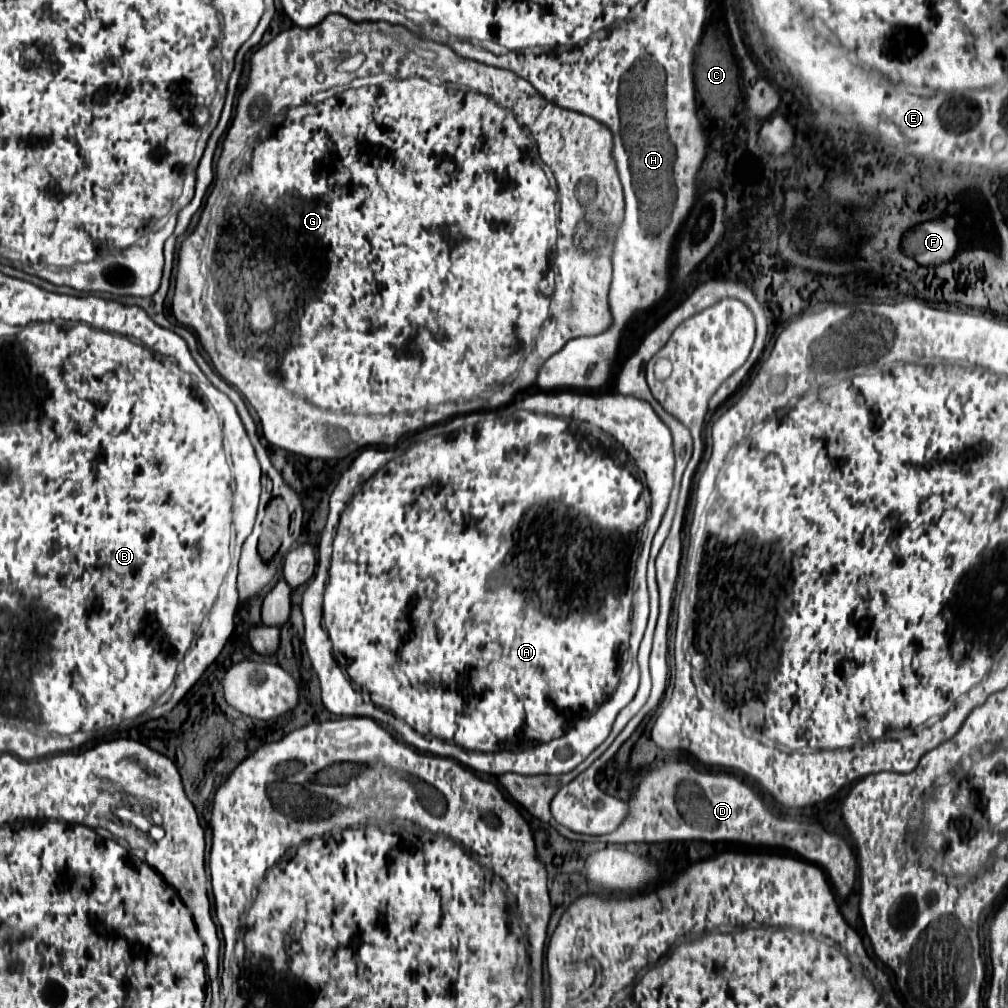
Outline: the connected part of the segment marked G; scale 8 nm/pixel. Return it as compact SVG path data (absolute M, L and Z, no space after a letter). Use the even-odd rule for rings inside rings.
M340 14L326 16L324 22L310 30L292 26L252 54L250 84L238 96L236 116L224 140L212 191L205 201L196 230L180 246L172 313L178 323L192 328L198 334L203 350L212 358L215 371L228 384L238 388L238 392L256 410L264 438L272 446L306 458L344 458L364 446L392 446L400 436L426 428L428 424L436 424L458 414L506 406L512 402L518 390L526 390L536 382L536 374L542 362L562 350L568 340L600 334L610 326L610 210L618 206L620 216L624 206L622 184L618 170L614 168L612 148L612 132L604 124L598 124L598 120L572 110L562 110L560 106L538 96L526 80L514 76L512 72L464 60L456 56L446 44L424 42L404 26L392 26L388 22L354 24ZM346 28L356 34L356 40L350 44L340 40L342 30ZM371 52L374 52L374 68L370 70L369 76L355 78L352 82L388 82L392 86L358 88L350 94L338 94L340 100L332 100L330 96L322 102L316 102L318 74L333 72L336 67L342 71L355 72ZM266 114L274 114L272 120L266 120ZM594 212L600 212L608 218L604 238L606 244L586 250L586 246L582 246L578 240L578 224L586 224ZM552 260L554 266L558 266L558 274L552 269Z

